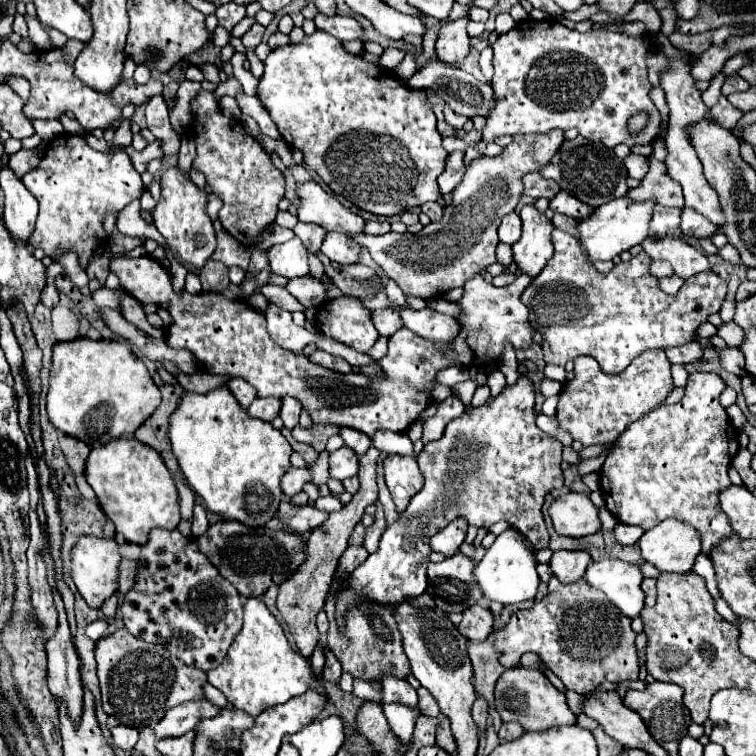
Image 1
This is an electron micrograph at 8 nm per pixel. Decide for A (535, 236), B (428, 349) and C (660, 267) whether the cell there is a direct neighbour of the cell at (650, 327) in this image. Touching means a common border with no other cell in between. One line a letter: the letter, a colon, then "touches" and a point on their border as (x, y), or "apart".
A: touches (550, 257)
B: apart
C: touches (650, 272)

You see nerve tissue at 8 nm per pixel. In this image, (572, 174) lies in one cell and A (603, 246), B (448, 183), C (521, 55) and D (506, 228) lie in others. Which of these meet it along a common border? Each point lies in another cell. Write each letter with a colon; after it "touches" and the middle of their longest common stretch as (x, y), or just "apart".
A: touches (610, 200)
B: apart
C: touches (596, 141)
D: apart

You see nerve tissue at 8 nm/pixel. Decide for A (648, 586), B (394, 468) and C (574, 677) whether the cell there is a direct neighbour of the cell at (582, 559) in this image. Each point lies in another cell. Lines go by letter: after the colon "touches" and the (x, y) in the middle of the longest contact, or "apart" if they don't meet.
A: apart
B: apart
C: touches (566, 583)

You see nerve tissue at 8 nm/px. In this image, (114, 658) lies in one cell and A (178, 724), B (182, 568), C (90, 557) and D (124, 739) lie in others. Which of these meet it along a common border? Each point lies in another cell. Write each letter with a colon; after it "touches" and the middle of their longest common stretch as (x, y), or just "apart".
A: touches (175, 706)
B: touches (164, 648)
C: apart
D: touches (130, 725)

